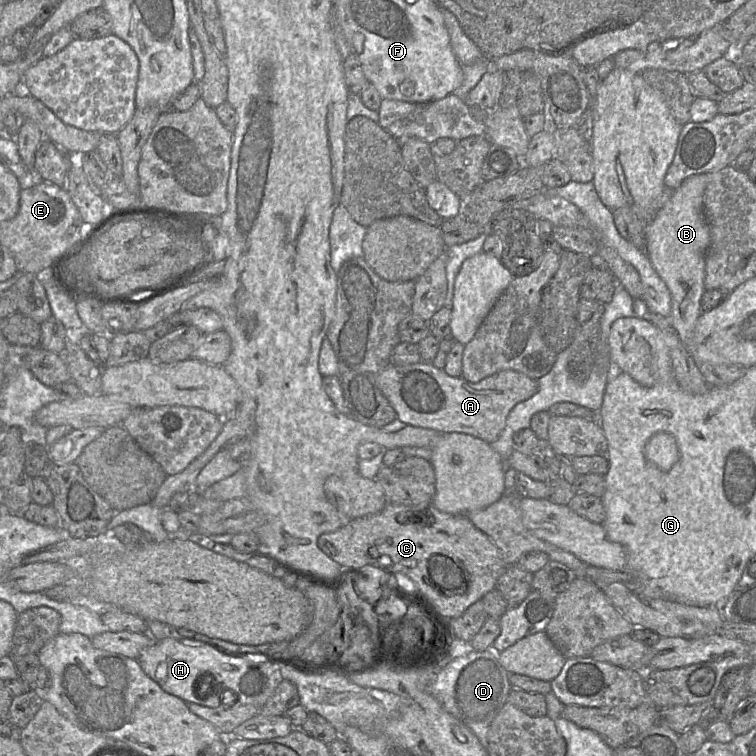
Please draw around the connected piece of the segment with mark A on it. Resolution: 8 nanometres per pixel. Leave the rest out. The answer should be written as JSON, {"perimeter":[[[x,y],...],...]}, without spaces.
{"perimeter":[[[425,361],[402,366],[390,364],[376,374],[376,383],[396,411],[397,419],[406,425],[440,433],[465,433],[488,443],[499,437],[512,408],[538,390],[536,380],[515,370],[502,370],[471,383],[462,377],[451,377]]]}

